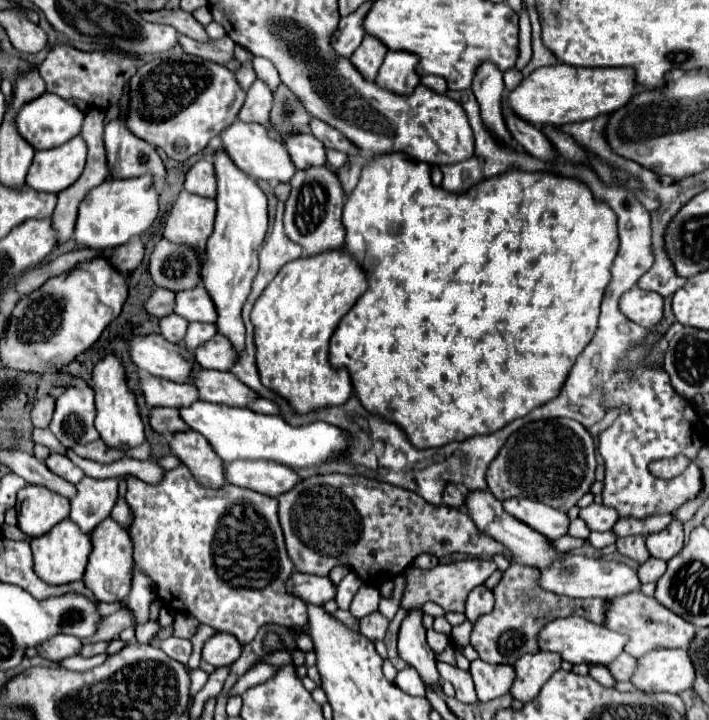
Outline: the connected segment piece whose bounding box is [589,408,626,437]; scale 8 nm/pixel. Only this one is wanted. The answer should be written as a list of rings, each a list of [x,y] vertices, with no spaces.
[[[620,408],[620,410],[614,410],[614,412],[610,412],[610,414],[606,414],[604,418],[595,425],[593,425],[589,431],[593,437],[596,437],[602,430],[605,430],[612,422],[614,422],[614,419],[618,417],[618,412],[626,412],[626,408]]]

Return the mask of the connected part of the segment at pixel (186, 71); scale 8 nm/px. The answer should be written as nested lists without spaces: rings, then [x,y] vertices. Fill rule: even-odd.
[[[188,54],[176,60],[152,60],[140,66],[130,80],[130,114],[126,118],[126,126],[138,138],[146,140],[156,148],[162,148],[168,154],[168,158],[184,162],[200,150],[204,150],[214,136],[218,136],[238,118],[238,112],[244,104],[244,96],[246,92],[236,82],[234,72],[230,72],[222,64]]]

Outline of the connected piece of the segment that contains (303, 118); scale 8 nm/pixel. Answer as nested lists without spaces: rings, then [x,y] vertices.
[[[280,84],[272,92],[272,96],[274,96],[272,110],[270,110],[270,118],[266,124],[270,136],[274,140],[282,142],[290,134],[308,132],[312,116],[310,116],[310,112],[306,112],[306,108],[298,100],[298,96],[292,94],[286,84]]]

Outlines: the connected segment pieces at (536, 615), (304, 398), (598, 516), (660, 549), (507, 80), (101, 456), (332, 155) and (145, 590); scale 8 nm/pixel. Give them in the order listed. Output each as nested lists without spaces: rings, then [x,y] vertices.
[[[512,564],[504,572],[500,584],[492,590],[496,596],[494,610],[478,618],[470,636],[470,644],[478,652],[480,660],[488,664],[514,664],[520,656],[538,652],[538,642],[536,642],[538,632],[542,630],[544,624],[560,616],[572,616],[580,612],[580,616],[588,618],[590,622],[602,624],[602,612],[606,612],[606,600],[594,600],[594,598],[574,600],[568,596],[558,596],[538,588],[536,580],[538,580],[538,572],[536,568],[530,566]]]
[[[344,250],[322,252],[318,256],[306,256],[298,262],[286,264],[276,278],[268,284],[262,296],[256,300],[252,310],[254,344],[256,344],[256,366],[260,382],[284,398],[296,414],[308,414],[312,410],[330,408],[344,404],[352,394],[352,382],[346,370],[334,370],[328,362],[328,344],[342,316],[354,306],[354,302],[366,292],[366,274]]]
[[[590,504],[588,508],[582,508],[578,514],[580,520],[586,522],[586,526],[592,532],[606,532],[612,530],[614,522],[618,520],[614,512],[608,512],[608,508],[602,508],[602,504]]]
[[[672,522],[664,532],[648,536],[646,538],[646,546],[648,546],[648,552],[654,558],[660,558],[660,560],[674,558],[682,550],[682,546],[684,546],[682,524],[680,522]]]
[[[512,68],[503,73],[503,80],[507,91],[512,91],[523,79],[522,73],[516,68]]]
[[[102,440],[78,446],[78,448],[74,448],[74,452],[82,458],[88,458],[88,460],[94,460],[94,462],[100,462],[100,464],[110,464],[110,462],[122,458],[122,456],[110,456],[110,452],[106,452],[106,446],[102,444]]]
[[[328,150],[328,164],[332,166],[332,170],[338,170],[342,168],[344,164],[348,164],[348,156],[342,154],[342,152],[334,152],[334,150]]]
[[[134,568],[134,584],[132,584],[132,590],[130,590],[130,596],[126,602],[128,602],[130,610],[134,610],[138,624],[148,622],[148,616],[150,616],[148,606],[154,598],[156,598],[156,594],[154,594],[150,580],[144,580],[144,576]]]

